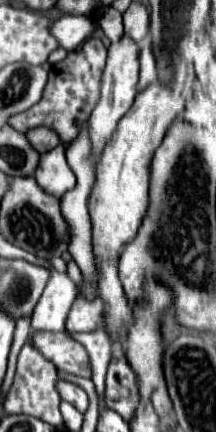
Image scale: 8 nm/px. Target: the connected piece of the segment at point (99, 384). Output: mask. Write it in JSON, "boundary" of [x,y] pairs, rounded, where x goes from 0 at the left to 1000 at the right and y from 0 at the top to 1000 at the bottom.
{"boundary":[[[444,764],[444,771],[315,771],[338,785],[361,785],[407,822],[417,822],[417,840],[426,840],[426,882],[444,891],[454,914],[472,914],[472,896],[481,896],[481,873],[491,873],[491,854],[500,840],[519,831],[519,794],[481,766]]]}

